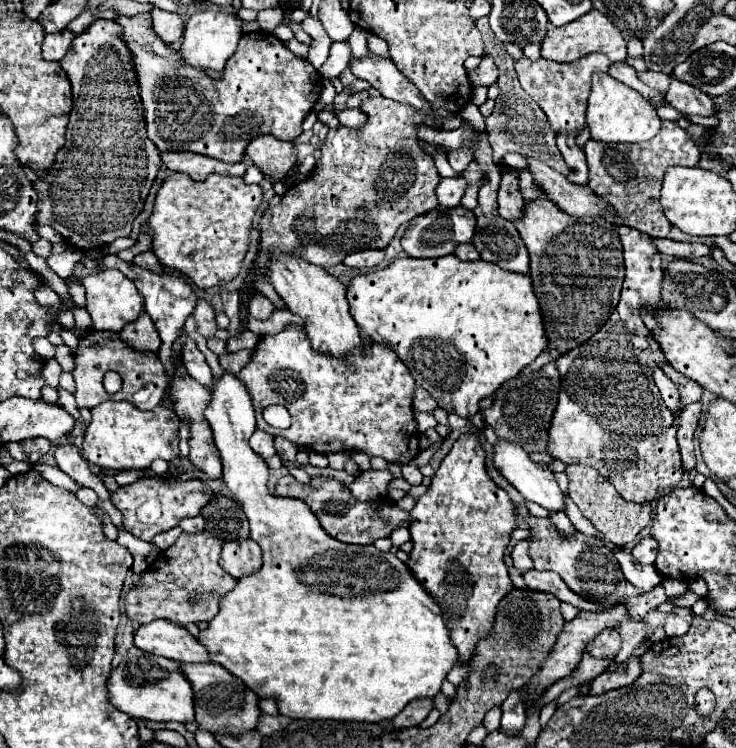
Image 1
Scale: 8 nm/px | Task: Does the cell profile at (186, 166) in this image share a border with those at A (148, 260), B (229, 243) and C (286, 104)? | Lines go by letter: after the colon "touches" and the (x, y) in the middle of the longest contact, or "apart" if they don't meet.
A: apart
B: touches (207, 176)
C: touches (202, 154)

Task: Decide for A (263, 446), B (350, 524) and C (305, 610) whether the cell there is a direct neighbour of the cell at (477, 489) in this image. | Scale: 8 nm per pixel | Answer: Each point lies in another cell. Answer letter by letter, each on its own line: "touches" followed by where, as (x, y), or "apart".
A: apart
B: touches (410, 519)
C: touches (440, 608)

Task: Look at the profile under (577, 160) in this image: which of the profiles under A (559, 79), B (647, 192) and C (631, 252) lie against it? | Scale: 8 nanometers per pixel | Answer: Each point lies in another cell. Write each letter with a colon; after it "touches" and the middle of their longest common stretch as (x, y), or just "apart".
A: touches (565, 133)
B: touches (587, 165)
C: apart

